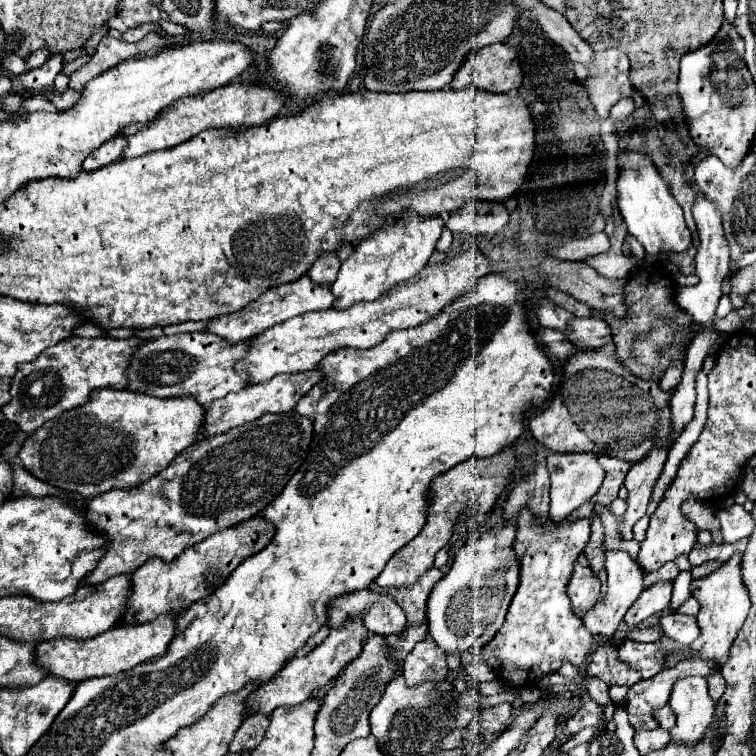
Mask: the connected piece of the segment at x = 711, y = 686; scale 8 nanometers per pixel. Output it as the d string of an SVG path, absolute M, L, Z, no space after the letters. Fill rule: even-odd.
M716 673L707 677L708 690L714 702L717 702L724 693L726 682L721 673Z

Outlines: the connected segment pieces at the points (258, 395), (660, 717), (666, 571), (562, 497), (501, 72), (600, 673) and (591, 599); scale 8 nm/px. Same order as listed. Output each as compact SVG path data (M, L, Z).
M308 370L308 372L298 372L298 374L278 374L262 384L254 384L254 386L246 386L240 392L232 392L220 400L214 400L210 404L210 408L206 408L206 416L200 428L200 438L210 438L210 436L218 436L222 432L228 432L240 424L252 422L264 414L280 414L280 412L290 412L296 402L300 400L300 396L304 396L316 382L320 382L322 374L320 370Z
M666 704L664 708L660 708L660 710L656 710L654 712L654 718L660 722L660 726L662 728L666 728L666 730L670 730L670 728L674 728L676 726L676 714L672 712L672 708Z
M668 562L668 564L664 564L660 570L646 574L646 576L644 576L644 584L646 584L646 588L648 588L648 586L652 586L652 584L658 582L658 580L674 580L674 578L678 576L678 572L680 572L678 566L676 566L674 562Z
M572 452L572 454L548 454L548 472L550 472L550 512L552 520L562 520L572 514L578 506L588 502L600 488L604 480L604 468L598 462L594 452Z
M492 44L468 56L466 62L458 68L456 76L448 84L450 90L468 88L468 70L472 82L494 94L508 94L518 90L522 82L522 68L516 58L516 50L508 44Z
M600 642L598 648L590 654L590 662L586 664L586 672L602 678L606 684L624 684L632 686L642 680L638 670L618 660L616 646L612 642Z
M572 576L568 584L568 596L572 600L572 610L584 616L600 598L600 584L594 576Z

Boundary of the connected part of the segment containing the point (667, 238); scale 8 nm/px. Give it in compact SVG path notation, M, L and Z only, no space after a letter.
M622 150L618 152L618 208L624 218L624 224L632 236L638 238L638 242L646 250L646 262L652 262L658 258L662 250L686 250L692 244L692 236L688 226L684 224L682 206L672 196L672 190L668 182L664 180L662 172L656 168L652 158L648 154L636 152L636 150Z

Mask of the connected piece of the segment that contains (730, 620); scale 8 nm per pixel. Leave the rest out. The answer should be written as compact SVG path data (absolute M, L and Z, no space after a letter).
M734 552L726 562L722 562L722 566L718 570L710 572L704 578L692 578L692 596L700 602L698 626L700 626L702 634L698 640L694 640L690 644L690 648L694 650L696 656L714 660L718 668L726 662L730 646L750 610L750 596L748 596L748 588L742 580L740 564L742 564L742 554Z

